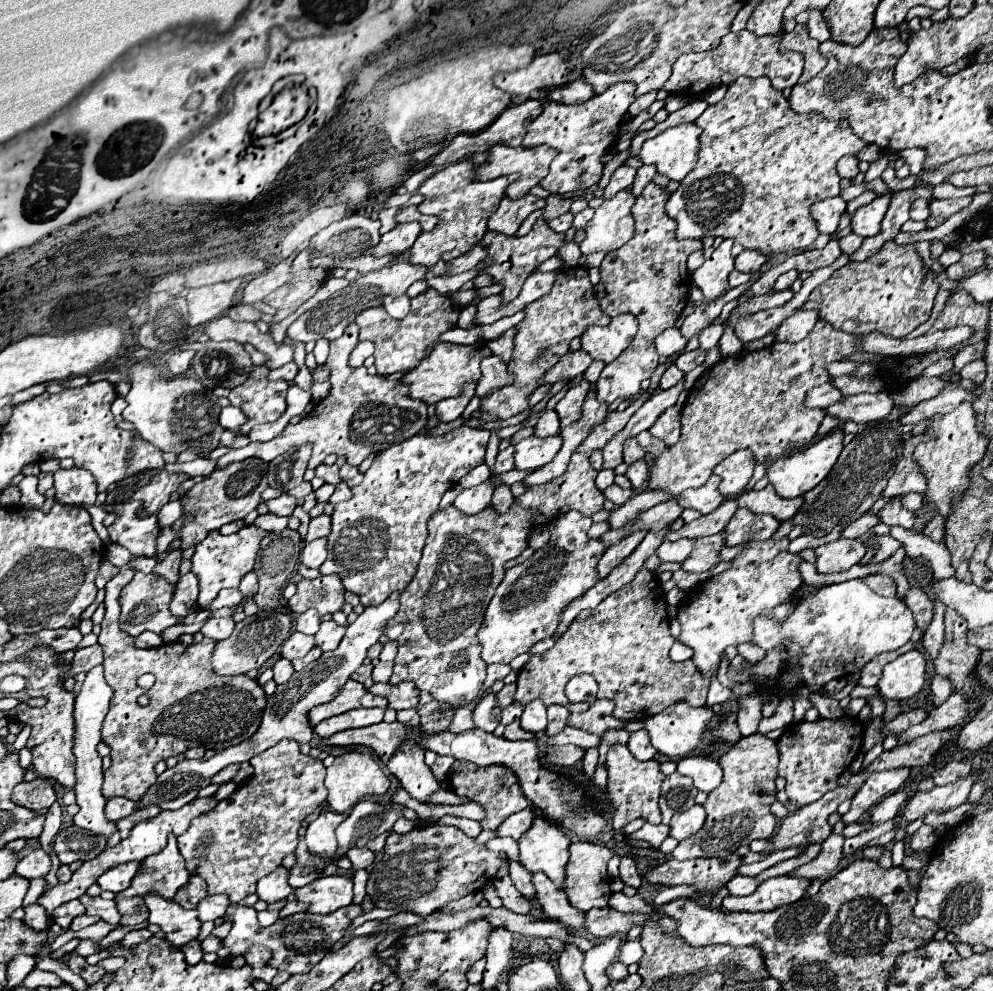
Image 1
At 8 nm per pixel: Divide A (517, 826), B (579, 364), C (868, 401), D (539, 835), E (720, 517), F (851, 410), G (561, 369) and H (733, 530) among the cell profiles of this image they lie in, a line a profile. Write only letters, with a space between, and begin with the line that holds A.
A
B G
C F
D
E
H

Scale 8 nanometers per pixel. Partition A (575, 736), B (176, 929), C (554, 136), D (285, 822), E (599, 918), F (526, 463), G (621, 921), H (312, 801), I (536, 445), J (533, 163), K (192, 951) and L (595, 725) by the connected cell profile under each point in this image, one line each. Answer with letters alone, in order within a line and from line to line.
A
B
C
D H
E G
F I
J
K
L

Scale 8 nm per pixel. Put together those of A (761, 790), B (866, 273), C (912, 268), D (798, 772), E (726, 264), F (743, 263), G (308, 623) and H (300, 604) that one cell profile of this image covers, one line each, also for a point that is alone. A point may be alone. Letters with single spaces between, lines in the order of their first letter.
A
B C
D
E
F
G
H

